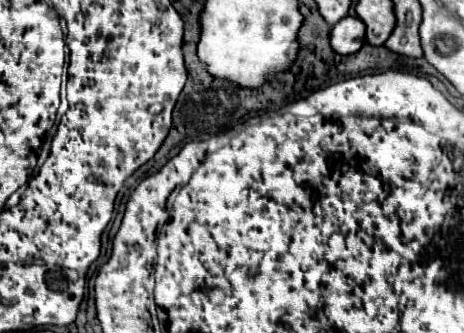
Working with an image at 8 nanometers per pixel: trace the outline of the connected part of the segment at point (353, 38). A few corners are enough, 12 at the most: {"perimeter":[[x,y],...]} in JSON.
{"perimeter":[[359,18],[339,20],[329,34],[337,54],[355,54],[363,46]]}

